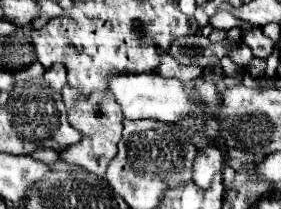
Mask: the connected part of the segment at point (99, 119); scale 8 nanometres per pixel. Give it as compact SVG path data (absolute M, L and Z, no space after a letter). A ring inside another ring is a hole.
M68 85L62 89L62 97L64 97L66 111L68 111L68 123L82 133L82 139L80 139L78 145L74 143L68 149L64 149L60 153L60 159L64 163L70 163L70 165L80 165L86 171L102 177L108 163L114 159L118 141L122 137L122 127L124 127L122 121L124 121L124 117L120 115L120 105L108 93L82 95L82 93L78 93L76 89L72 89Z

